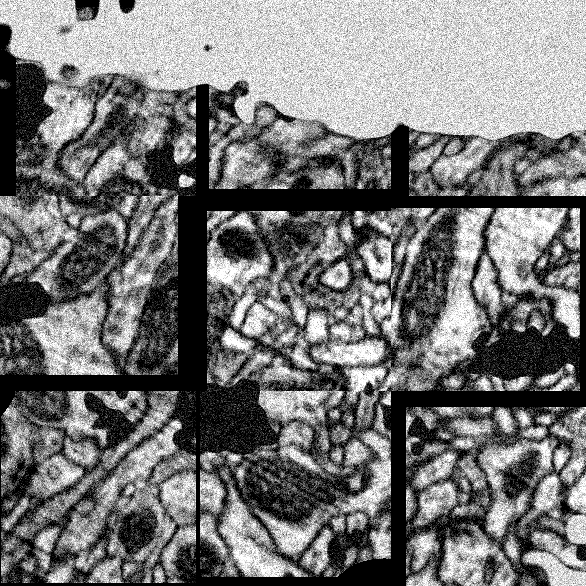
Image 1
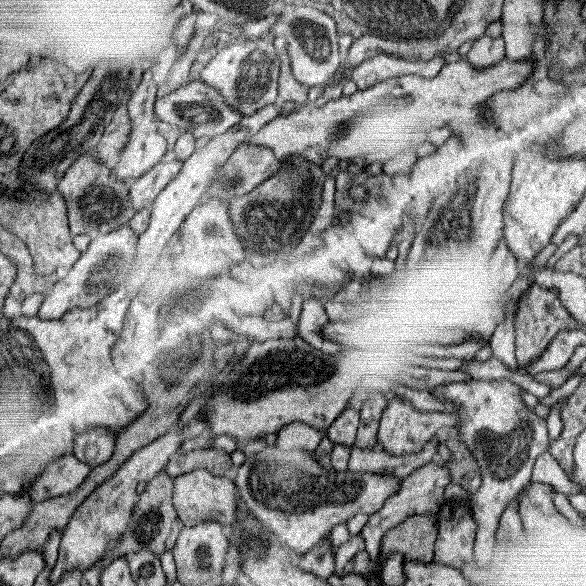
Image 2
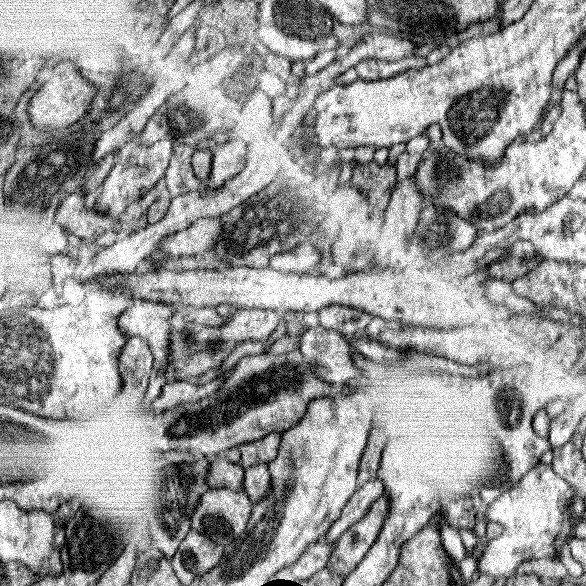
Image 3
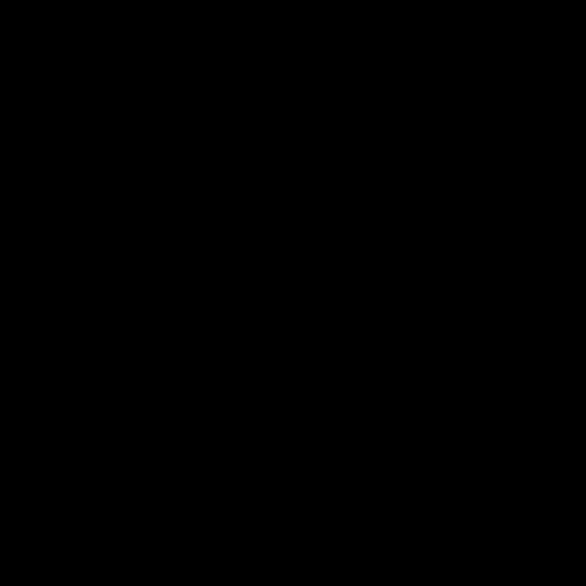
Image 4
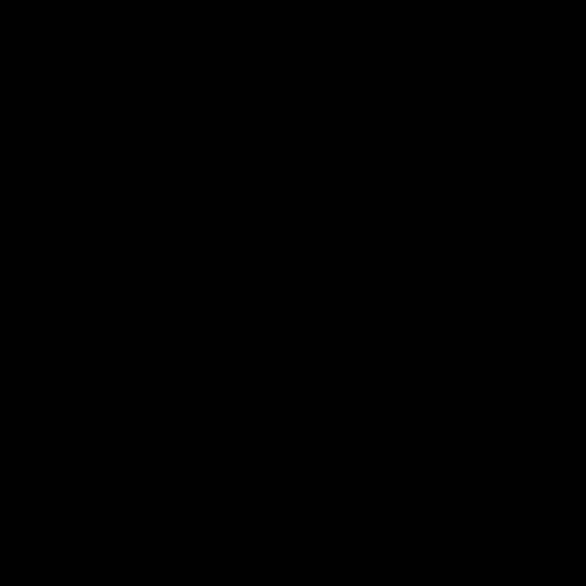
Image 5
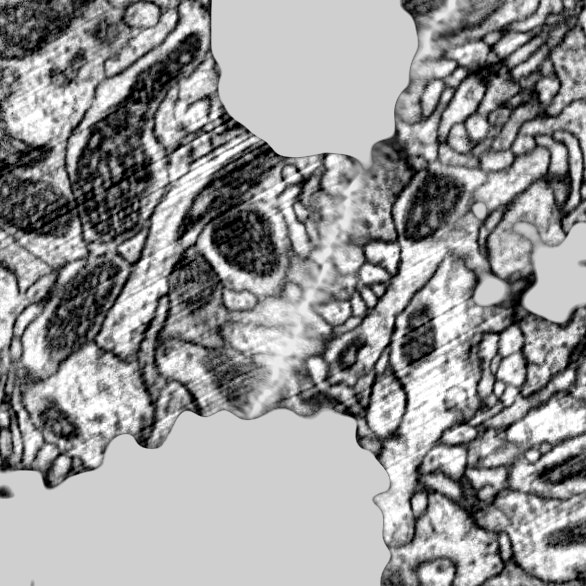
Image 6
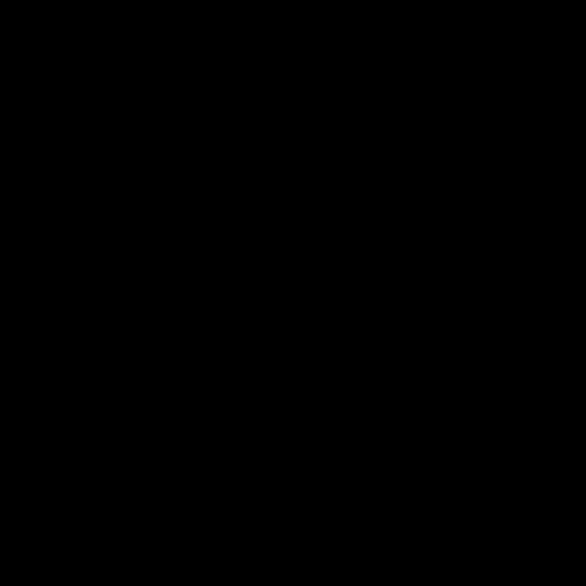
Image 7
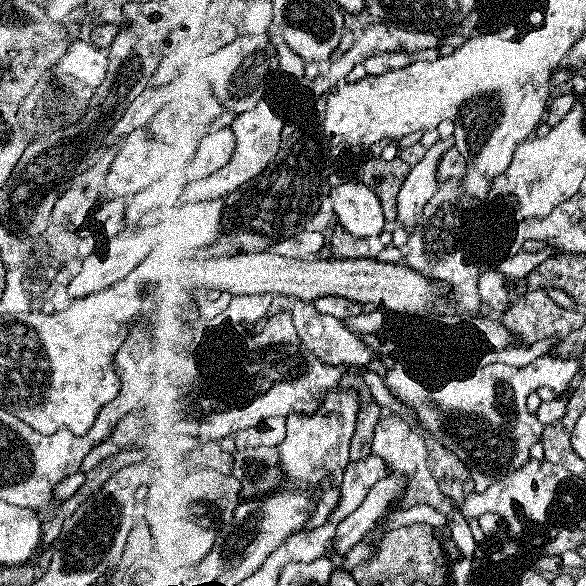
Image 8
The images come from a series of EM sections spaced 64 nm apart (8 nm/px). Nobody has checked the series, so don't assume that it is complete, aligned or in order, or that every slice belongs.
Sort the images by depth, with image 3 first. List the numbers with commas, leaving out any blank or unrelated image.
3, 8, 2, 1, 6

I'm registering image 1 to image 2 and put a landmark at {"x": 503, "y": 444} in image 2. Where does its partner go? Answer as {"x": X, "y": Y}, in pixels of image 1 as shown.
{"x": 510, "y": 465}

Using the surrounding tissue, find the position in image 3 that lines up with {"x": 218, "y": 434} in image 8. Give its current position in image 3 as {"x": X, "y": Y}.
{"x": 226, "y": 448}

